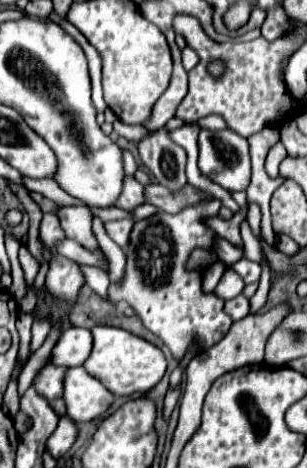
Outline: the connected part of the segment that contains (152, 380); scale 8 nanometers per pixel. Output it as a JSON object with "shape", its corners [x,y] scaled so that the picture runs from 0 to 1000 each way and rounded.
{"shape":[[[342,694],[296,699],[296,716],[303,716],[303,741],[270,784],[290,801],[322,810],[368,844],[427,848],[446,835],[485,835],[537,801],[537,788],[544,788],[537,759],[518,741],[492,737],[485,729],[407,703],[342,699]]]}

